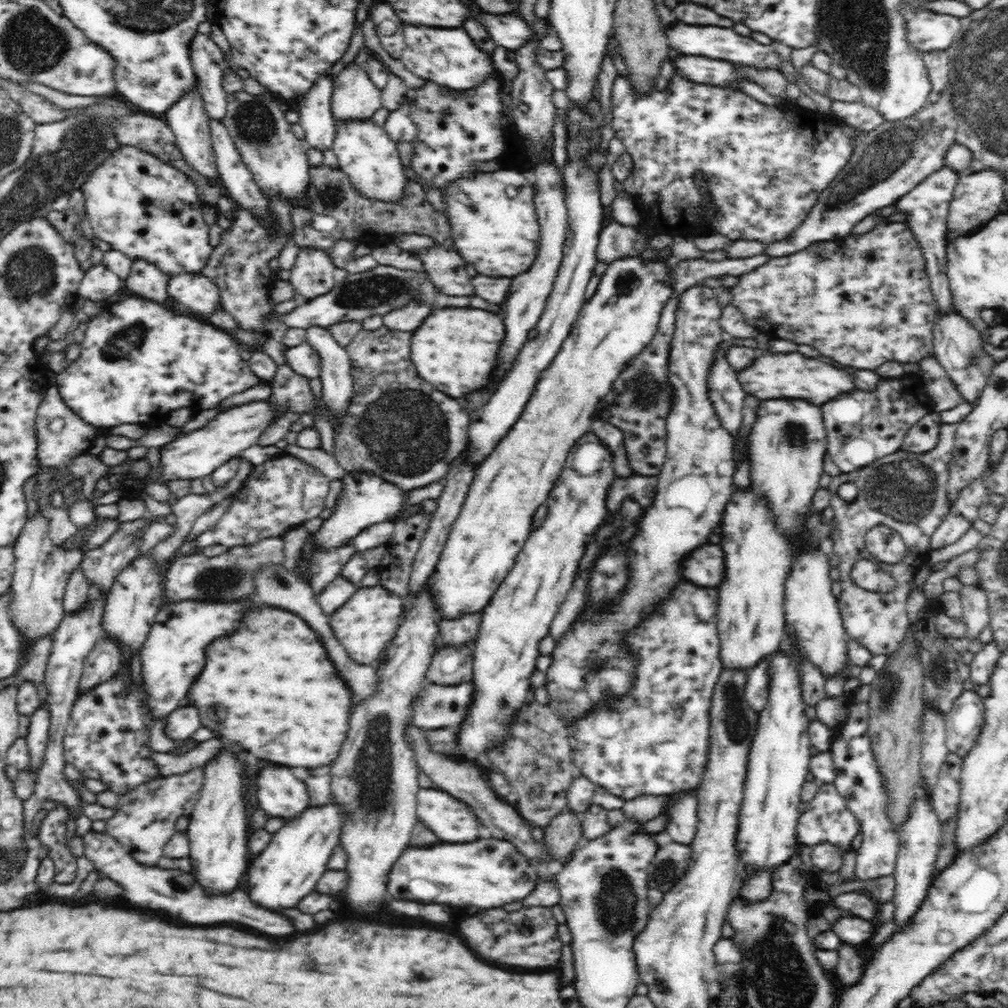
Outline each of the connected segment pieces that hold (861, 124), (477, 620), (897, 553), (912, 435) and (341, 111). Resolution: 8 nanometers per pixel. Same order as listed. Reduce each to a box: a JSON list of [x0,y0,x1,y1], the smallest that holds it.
[[831,101,885,132],[434,613,483,650],[865,525,907,565],[901,410,942,454],[331,62,382,123]]

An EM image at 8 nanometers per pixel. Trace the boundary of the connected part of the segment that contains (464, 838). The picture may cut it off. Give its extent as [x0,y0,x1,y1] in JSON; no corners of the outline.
[416,788,478,842]

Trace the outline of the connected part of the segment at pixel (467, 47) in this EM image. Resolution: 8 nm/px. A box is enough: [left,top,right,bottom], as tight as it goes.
[400,22,498,92]

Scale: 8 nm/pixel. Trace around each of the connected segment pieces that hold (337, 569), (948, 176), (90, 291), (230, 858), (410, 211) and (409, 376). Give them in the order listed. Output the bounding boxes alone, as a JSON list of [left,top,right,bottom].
[[310,544,359,594],[894,167,960,314],[78,262,124,303],[186,752,251,896],[290,165,451,256],[257,325,470,493]]

